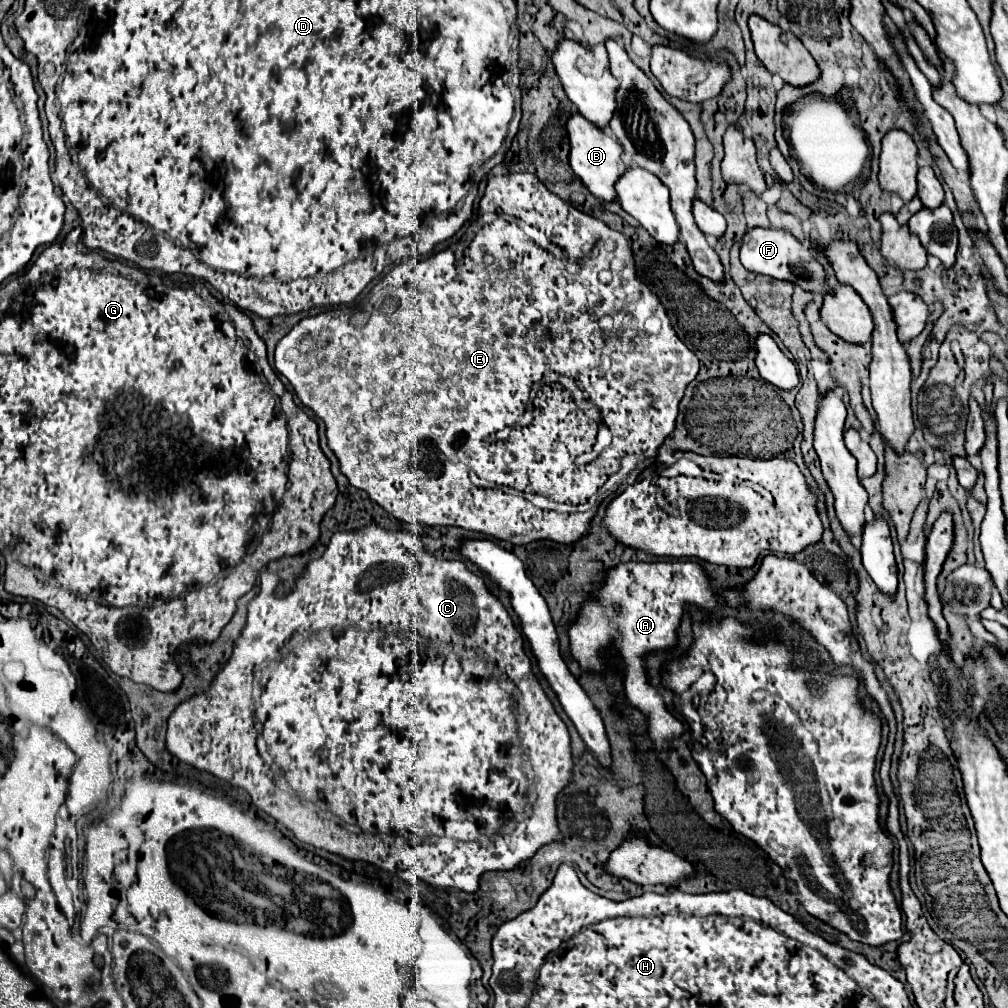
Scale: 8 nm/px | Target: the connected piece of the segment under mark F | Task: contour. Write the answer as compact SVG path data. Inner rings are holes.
M752 228L744 234L744 238L740 240L740 260L744 264L746 270L750 272L758 272L758 274L768 274L772 278L782 278L782 280L792 280L798 282L804 290L810 292L818 292L820 288L824 292L828 292L826 286L826 274L822 270L822 266L810 256L808 248L798 242L790 232L786 230L772 230L772 228ZM800 278L804 280L798 280Z

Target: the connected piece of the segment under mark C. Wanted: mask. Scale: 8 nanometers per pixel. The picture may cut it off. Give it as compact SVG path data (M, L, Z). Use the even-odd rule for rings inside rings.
M372 524L372 526L368 526L368 528L362 528L360 532L336 532L336 534L332 536L332 540L330 540L326 552L322 554L322 558L310 562L308 568L306 568L306 572L296 580L296 588L294 588L294 592L290 592L290 594L286 594L286 596L278 596L278 594L276 594L278 584L280 584L280 578L276 578L274 574L262 574L262 590L260 590L260 594L248 604L248 622L246 622L246 626L244 626L244 638L236 642L236 648L234 648L232 658L230 658L228 664L216 674L216 678L214 678L214 682L212 682L212 686L210 686L208 692L204 692L204 694L196 694L194 698L182 702L182 704L172 712L172 716L168 718L166 748L168 748L170 754L174 754L176 758L188 762L190 766L194 766L194 768L198 768L198 770L206 770L206 772L214 774L216 778L230 782L232 786L244 788L244 790L250 794L252 802L254 802L260 810L264 810L264 812L270 814L276 822L280 822L282 826L286 826L288 830L292 830L294 836L296 836L300 842L312 844L312 846L316 846L316 848L324 848L324 850L334 852L334 854L340 854L340 856L344 856L344 858L348 858L348 860L366 860L366 862L370 862L370 864L374 864L374 866L378 866L378 868L382 868L382 870L388 870L388 872L392 872L392 874L396 874L398 878L408 880L408 882L424 880L424 882L428 882L428 884L432 884L432 886L438 886L438 888L458 888L458 890L464 890L464 892L476 892L476 890L478 890L478 878L480 878L482 872L488 872L488 870L490 870L490 872L494 872L494 870L512 870L512 868L518 866L518 862L532 858L534 852L536 852L540 846L544 846L544 844L548 844L548 842L552 842L552 840L562 840L562 836L560 836L560 832L558 832L558 826L556 826L556 794L568 784L570 774L572 774L570 736L568 736L566 724L564 724L564 722L560 720L560 716L554 712L550 700L546 698L544 690L540 688L540 684L538 684L538 680L536 680L536 676L534 676L534 672L532 672L532 668L530 668L530 658L526 656L526 652L524 652L524 648L522 648L522 636L520 636L520 632L514 628L512 618L508 616L506 608L504 608L504 606L502 606L502 604L488 592L484 580L482 580L478 574L472 574L460 560L456 560L456 562L436 560L434 556L430 556L430 554L426 552L426 548L422 546L422 542L420 542L420 538L418 538L416 534L408 534L408 532L384 532L384 530L380 530L378 526ZM334 626L336 626L336 630L346 628L346 626L354 626L356 632L320 632L320 630L334 630ZM508 802L510 802L510 808L512 808L510 812L504 810L504 808L508 808ZM314 804L322 810L322 814L326 814L326 812L328 812L328 814L334 814L334 818L340 820L340 822L344 822L344 824L358 824L362 832L360 832L360 834L354 834L354 832L346 830L344 826L340 826L338 822L334 822L334 820L330 820L330 818L324 818L324 816L320 814L320 810L318 810ZM512 812L514 812L514 818L508 820L508 828L510 828L508 832L510 832L510 834L498 832L500 826L502 826L502 822L504 822L504 818L500 820L500 816L512 816ZM398 832L408 832L408 836L412 836L412 838L422 838L426 832L428 832L428 834L420 840L420 844L410 844L410 840L408 840L406 836L398 834Z

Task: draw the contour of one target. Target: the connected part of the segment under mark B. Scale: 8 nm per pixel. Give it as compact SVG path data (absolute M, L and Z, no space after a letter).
M574 112L568 116L566 132L570 140L570 166L574 174L584 182L584 186L600 200L616 200L614 184L624 174L626 164L620 160L622 146L616 138L612 138L608 132L600 130L594 122L584 118L580 112Z

